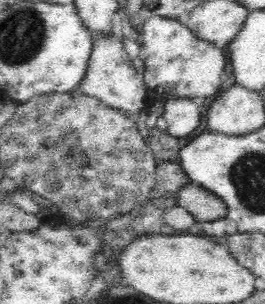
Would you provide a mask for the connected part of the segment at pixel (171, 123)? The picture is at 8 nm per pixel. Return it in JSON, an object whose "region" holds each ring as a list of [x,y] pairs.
{"region":[[[169,98],[164,107],[162,116],[171,136],[187,136],[201,122],[202,112],[191,98]]]}

